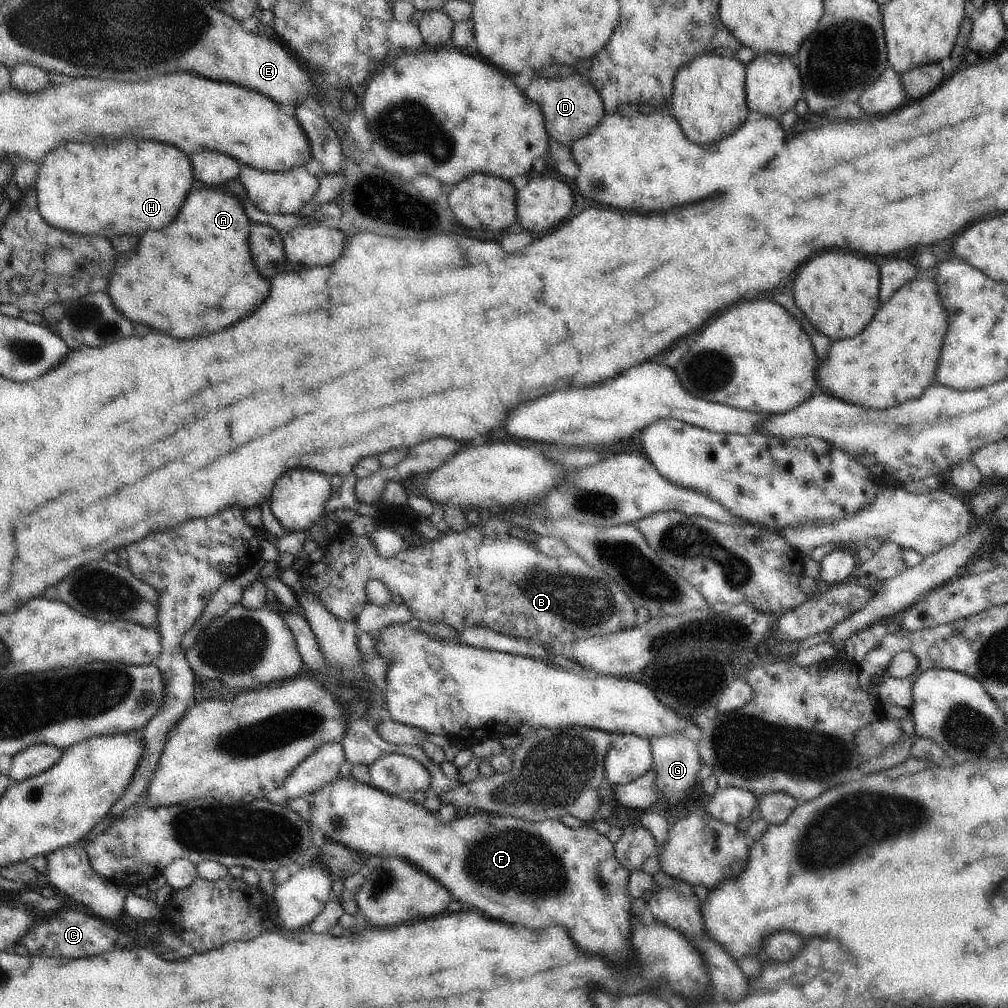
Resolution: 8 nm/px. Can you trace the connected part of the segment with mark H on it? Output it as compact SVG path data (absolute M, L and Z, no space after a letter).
M124 140L116 144L110 142L106 152L102 144L94 146L68 142L60 145L58 150L49 152L40 163L34 184L40 216L54 228L82 236L106 236L110 240L124 234L142 236L148 230L162 230L164 226L172 224L172 218L176 218L195 178L193 166L186 154L174 146L146 140Z

